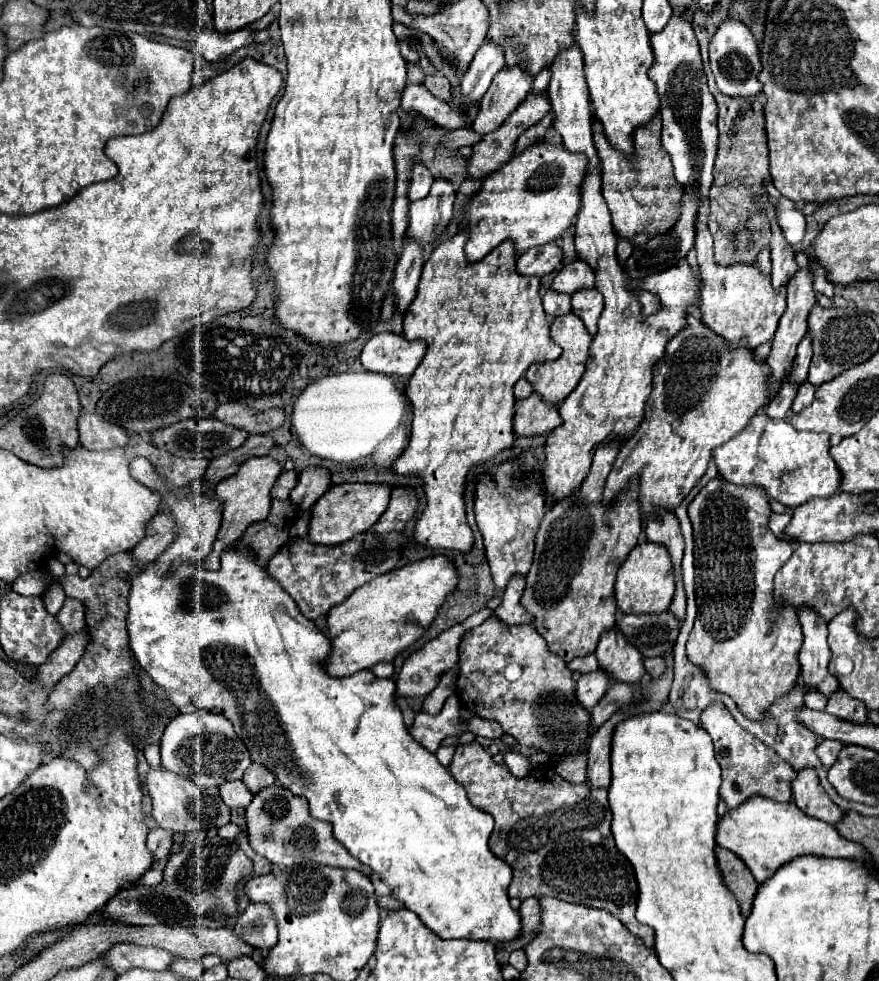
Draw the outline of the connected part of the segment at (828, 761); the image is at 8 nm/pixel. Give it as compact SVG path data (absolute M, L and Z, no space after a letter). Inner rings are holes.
M822 740L818 746L816 746L816 756L820 758L822 766L824 768L830 768L834 762L836 762L836 756L838 752L844 748L844 744L836 742L836 740Z

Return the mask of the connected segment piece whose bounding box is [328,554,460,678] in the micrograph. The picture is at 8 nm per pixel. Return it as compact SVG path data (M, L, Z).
M438 554L406 564L360 586L348 600L328 612L328 638L332 642L328 672L342 678L380 662L392 662L400 652L422 638L446 598L456 590L458 580L458 570L452 560Z

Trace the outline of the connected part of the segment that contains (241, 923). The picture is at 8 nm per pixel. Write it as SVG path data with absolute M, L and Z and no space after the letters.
M248 904L248 908L238 916L234 932L256 948L272 948L278 942L276 918L268 904Z

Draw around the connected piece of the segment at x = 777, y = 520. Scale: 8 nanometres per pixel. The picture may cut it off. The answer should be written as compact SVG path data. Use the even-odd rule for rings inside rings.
M772 512L772 516L770 516L770 530L774 532L774 536L778 536L780 540L788 540L788 542L796 542L792 536L788 536L784 530L786 530L786 526L790 524L792 519L792 514L790 512L786 513L776 513Z

